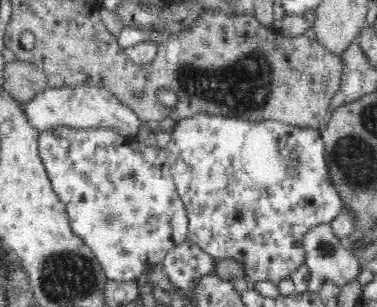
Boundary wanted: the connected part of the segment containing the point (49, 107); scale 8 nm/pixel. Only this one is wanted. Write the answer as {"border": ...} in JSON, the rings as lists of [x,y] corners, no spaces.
{"border":[[[95,85],[48,87],[32,101],[21,105],[29,122],[37,128],[38,133],[53,126],[64,125],[77,129],[109,128],[127,136],[136,137],[143,124],[143,121],[127,105],[123,105],[113,93]]]}

